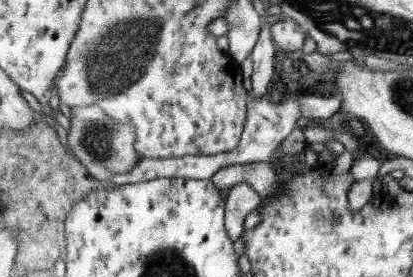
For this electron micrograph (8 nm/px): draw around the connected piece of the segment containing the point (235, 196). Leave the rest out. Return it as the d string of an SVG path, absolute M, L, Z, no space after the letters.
M240 181L238 185L228 189L228 199L226 199L226 233L230 241L236 241L238 237L244 235L246 229L242 229L244 217L252 211L258 209L260 205L260 195L246 183Z

